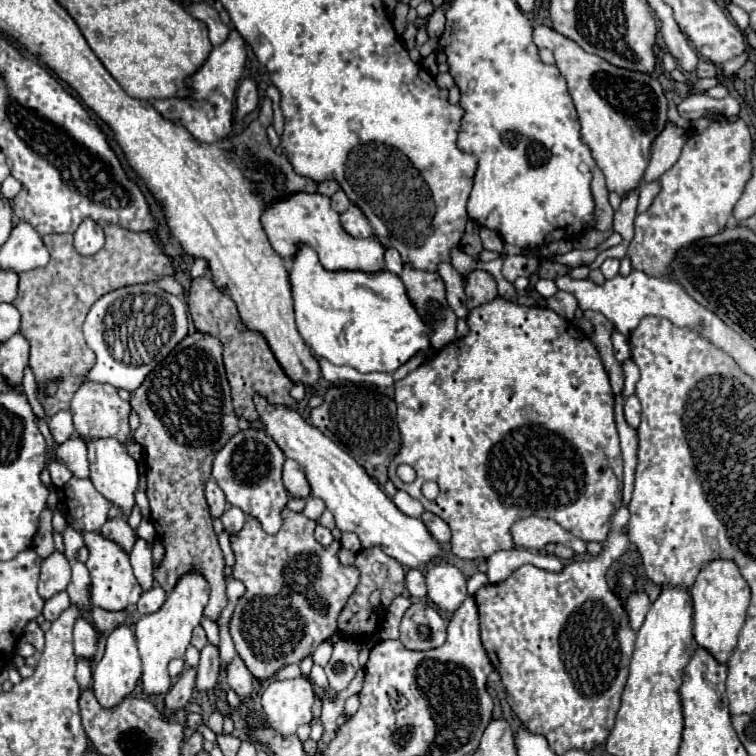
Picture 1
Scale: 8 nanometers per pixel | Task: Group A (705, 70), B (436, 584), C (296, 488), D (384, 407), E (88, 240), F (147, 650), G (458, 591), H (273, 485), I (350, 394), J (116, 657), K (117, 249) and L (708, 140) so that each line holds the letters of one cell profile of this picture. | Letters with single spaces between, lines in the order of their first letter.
A
B G
C
D I
E
F
H
J
K
L

